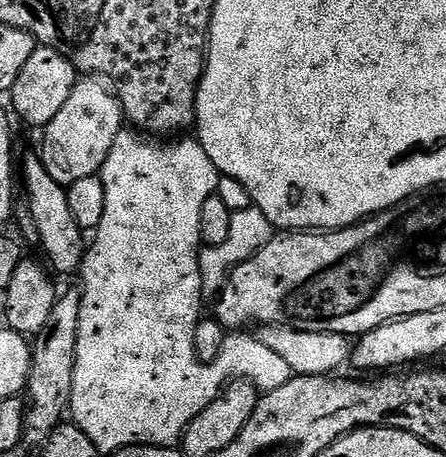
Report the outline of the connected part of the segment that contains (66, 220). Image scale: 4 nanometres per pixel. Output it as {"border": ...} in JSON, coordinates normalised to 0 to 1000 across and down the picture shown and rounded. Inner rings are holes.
{"border":[[[85,335],[61,337],[52,346],[52,372],[47,363],[47,416],[61,422],[58,466],[70,468],[83,490],[87,527],[85,545],[96,545],[105,562],[103,580],[126,602],[159,600],[186,580],[191,554],[191,505],[164,481],[164,462],[155,457],[155,429],[150,409],[128,403],[110,376],[101,376],[101,359]],[[188,521],[188,530],[186,530]],[[123,591],[126,593],[123,593]]]}

